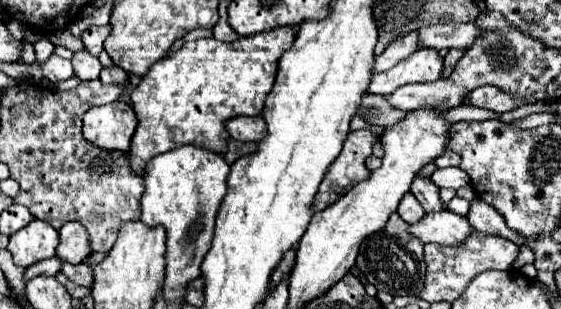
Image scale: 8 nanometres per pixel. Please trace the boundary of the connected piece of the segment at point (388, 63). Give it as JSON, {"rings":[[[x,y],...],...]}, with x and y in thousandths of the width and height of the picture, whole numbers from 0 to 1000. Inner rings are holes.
{"rings":[[[733,100],[729,113],[704,126],[676,184],[668,184],[665,236],[690,230],[690,223],[704,217],[711,197],[725,191],[743,159],[747,159],[747,100]]]}

